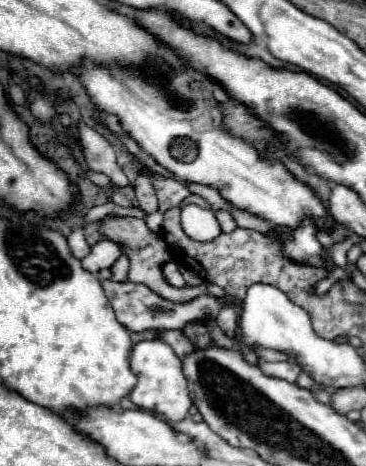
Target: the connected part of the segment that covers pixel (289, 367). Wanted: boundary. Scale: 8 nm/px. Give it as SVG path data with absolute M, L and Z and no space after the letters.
M259 359L259 367L263 369L265 375L271 377L279 377L285 381L297 381L297 377L301 375L301 367L297 363L289 363L289 361L277 361L277 363L267 363Z

